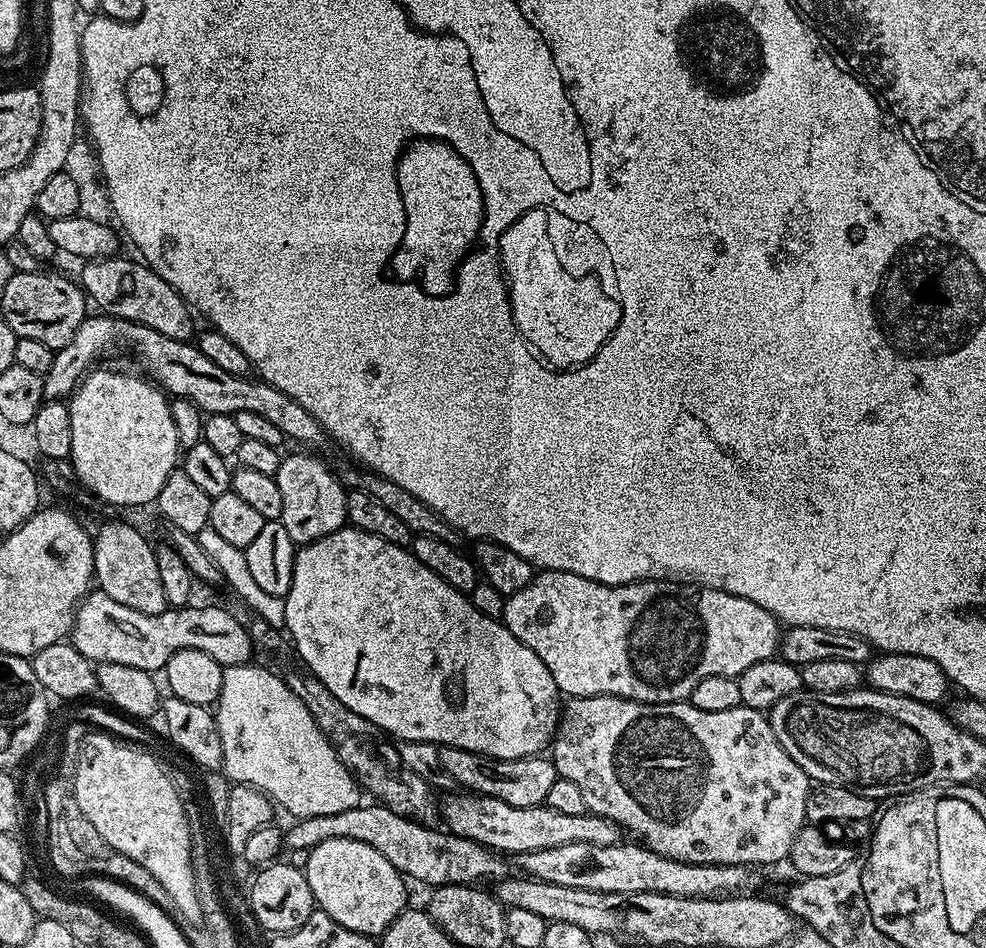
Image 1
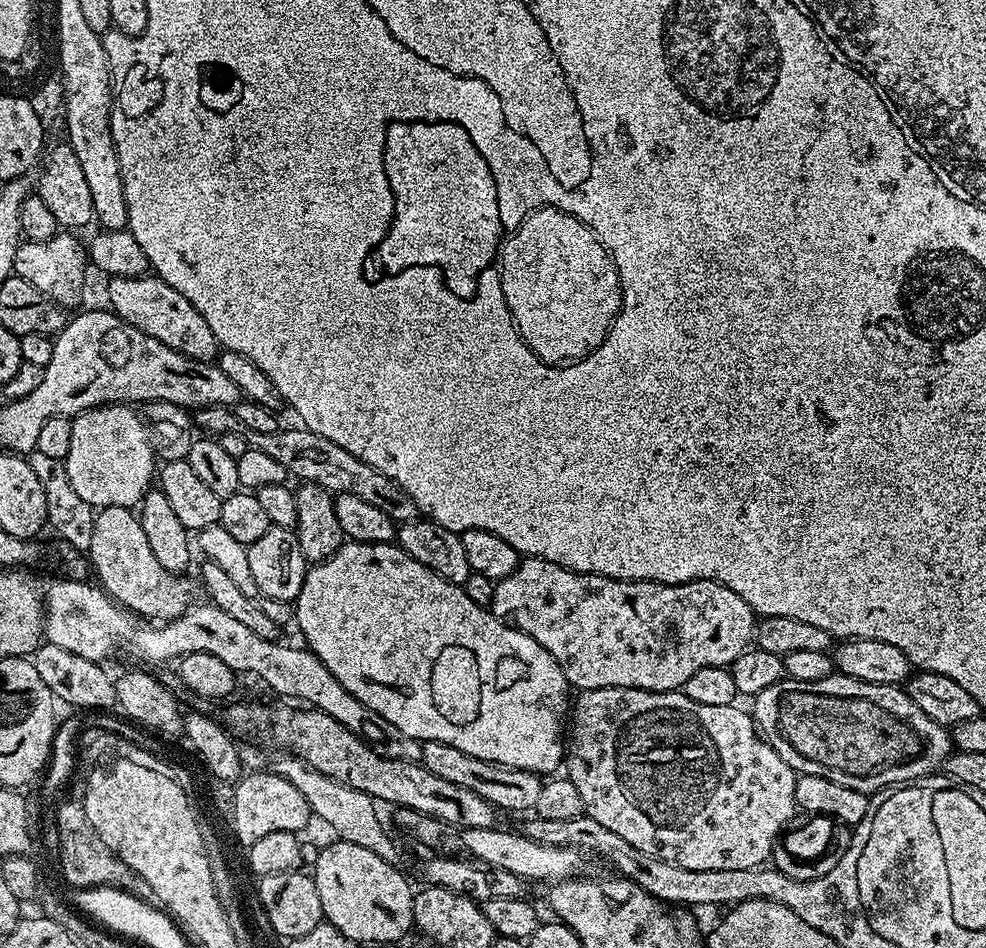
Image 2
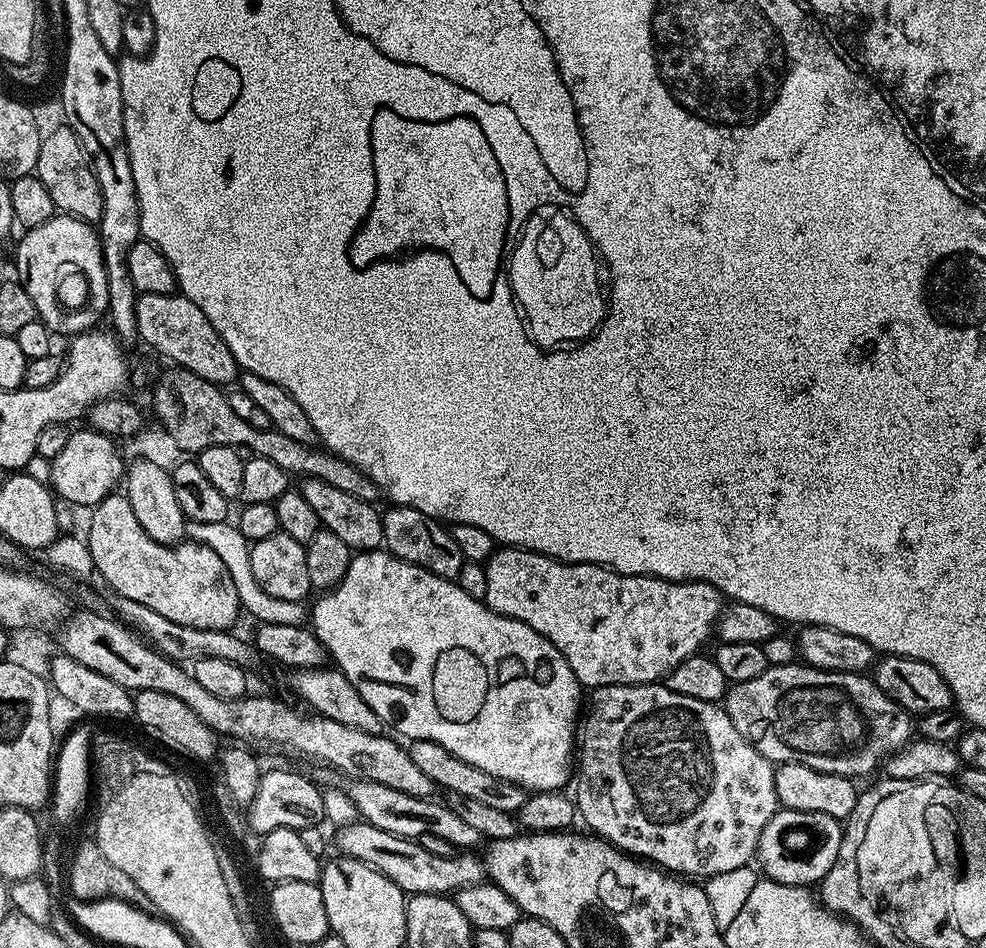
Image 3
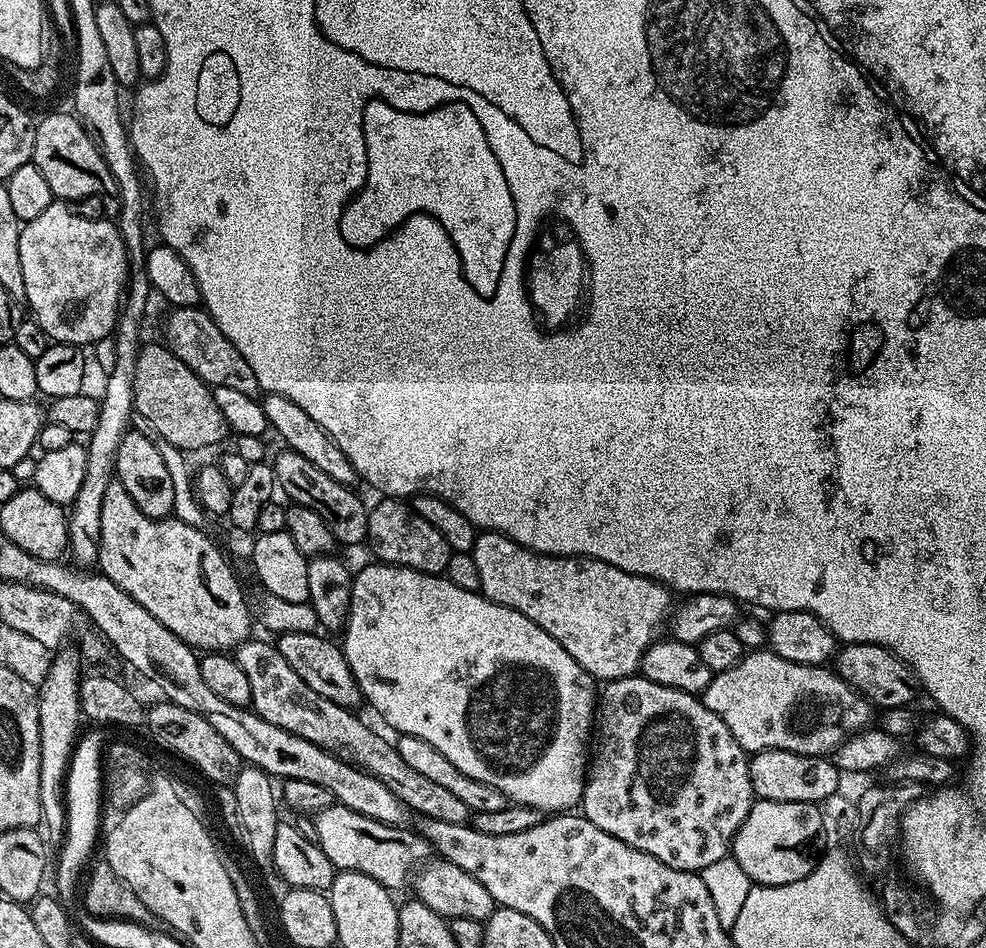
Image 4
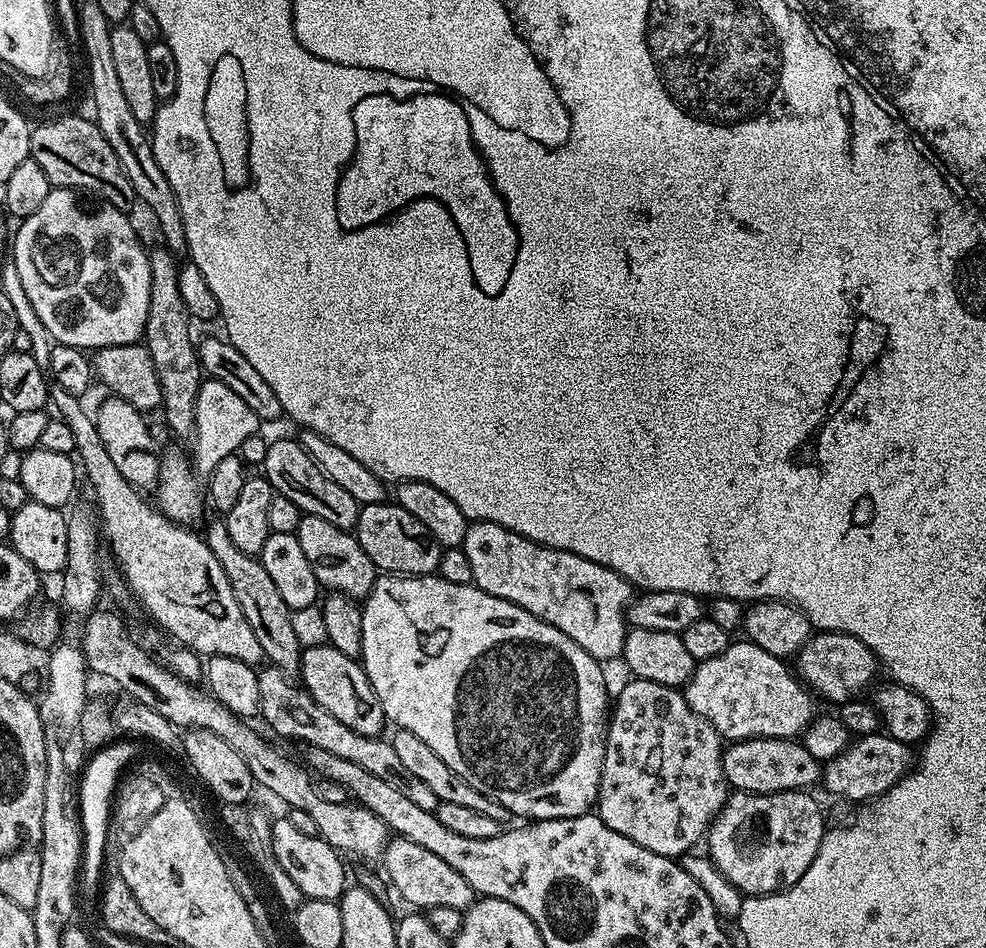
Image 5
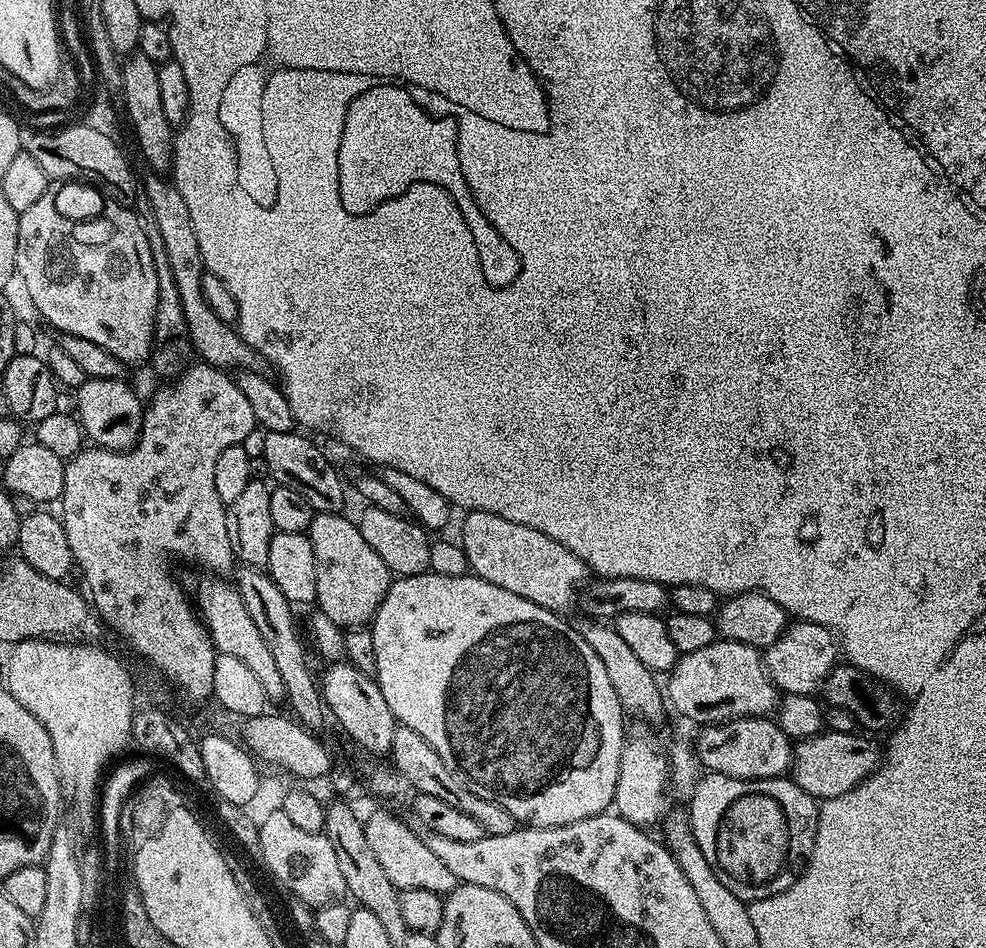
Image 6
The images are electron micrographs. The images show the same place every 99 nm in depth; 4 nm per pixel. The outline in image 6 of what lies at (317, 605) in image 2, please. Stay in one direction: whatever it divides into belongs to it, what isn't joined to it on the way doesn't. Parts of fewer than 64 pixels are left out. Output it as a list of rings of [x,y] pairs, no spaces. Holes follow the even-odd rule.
[[[429,570],[419,572],[416,576],[393,579],[386,598],[382,598],[382,606],[378,606],[370,621],[376,659],[374,679],[382,690],[382,698],[386,698],[386,706],[390,706],[397,721],[426,738],[426,742],[434,746],[438,758],[442,758],[446,770],[450,770],[450,774],[454,774],[458,782],[470,790],[470,794],[498,802],[498,806],[510,810],[510,814],[514,814],[521,825],[534,828],[553,828],[601,815],[607,809],[604,807],[612,804],[616,793],[618,766],[626,739],[626,713],[610,682],[610,674],[606,674],[606,666],[602,666],[602,658],[594,654],[583,631],[579,627],[571,628],[564,619],[561,613],[546,610],[526,598],[518,598],[518,594],[510,594],[510,590],[502,590],[502,586],[494,586],[480,576],[469,574],[446,578]]]

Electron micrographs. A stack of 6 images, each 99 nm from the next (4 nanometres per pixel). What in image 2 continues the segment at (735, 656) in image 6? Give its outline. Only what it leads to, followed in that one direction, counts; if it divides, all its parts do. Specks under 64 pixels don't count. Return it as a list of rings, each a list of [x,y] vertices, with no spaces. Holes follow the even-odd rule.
[[[839,674],[827,676],[818,682],[798,682],[785,678],[774,682],[774,686],[766,686],[766,690],[758,693],[751,704],[750,715],[756,722],[756,729],[768,741],[769,746],[782,758],[782,762],[786,762],[798,774],[830,778],[830,782],[838,782],[838,786],[850,786],[850,790],[871,794],[880,791],[882,788],[899,786],[914,780],[921,780],[924,776],[932,776],[943,769],[944,761],[954,751],[949,729],[945,728],[943,724],[934,722],[934,718],[926,718],[926,714],[922,714],[922,710],[918,706],[914,706],[914,702],[909,698],[907,691],[895,684],[871,684]]]

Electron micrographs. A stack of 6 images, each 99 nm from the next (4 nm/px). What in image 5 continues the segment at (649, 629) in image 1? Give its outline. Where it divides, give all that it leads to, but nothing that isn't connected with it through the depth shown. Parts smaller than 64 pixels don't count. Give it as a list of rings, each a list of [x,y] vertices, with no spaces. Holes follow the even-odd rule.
[[[471,521],[462,547],[466,558],[470,558],[472,583],[477,588],[486,590],[486,594],[494,594],[498,598],[514,602],[542,622],[562,630],[566,638],[578,642],[578,646],[582,646],[582,650],[586,650],[586,654],[590,654],[595,660],[607,662],[615,656],[617,659],[623,653],[626,613],[629,602],[634,599],[633,585],[628,583],[626,577],[578,554],[570,554],[557,548],[544,548],[506,526],[498,526],[498,522]]]

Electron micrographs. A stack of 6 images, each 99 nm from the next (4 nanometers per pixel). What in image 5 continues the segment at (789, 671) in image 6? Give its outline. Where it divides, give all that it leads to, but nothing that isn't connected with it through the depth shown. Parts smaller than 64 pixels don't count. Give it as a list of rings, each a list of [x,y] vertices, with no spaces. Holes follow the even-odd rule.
[[[817,631],[794,657],[797,677],[817,697],[825,696],[826,699],[833,700],[833,705],[836,706],[845,704],[847,700],[863,697],[864,691],[877,683],[876,668],[878,669],[878,661],[870,646],[845,632]]]

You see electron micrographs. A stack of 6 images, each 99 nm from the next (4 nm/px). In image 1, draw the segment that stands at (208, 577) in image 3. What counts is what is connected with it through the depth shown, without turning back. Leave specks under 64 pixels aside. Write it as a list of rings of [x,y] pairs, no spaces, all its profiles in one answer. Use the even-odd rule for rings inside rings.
[[[112,520],[94,532],[95,583],[99,591],[110,594],[114,602],[130,606],[142,614],[158,614],[169,607],[166,594],[162,594],[162,578],[158,578],[156,548],[148,545],[148,540],[132,524]]]

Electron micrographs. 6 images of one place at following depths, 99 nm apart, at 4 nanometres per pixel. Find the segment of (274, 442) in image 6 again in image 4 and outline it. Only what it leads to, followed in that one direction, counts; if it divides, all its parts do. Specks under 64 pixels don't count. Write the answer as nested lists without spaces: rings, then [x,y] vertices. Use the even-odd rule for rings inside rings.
[[[281,450],[274,459],[276,469],[276,483],[281,493],[289,496],[292,504],[301,504],[314,514],[318,514],[326,522],[326,526],[332,531],[333,541],[340,544],[361,544],[368,538],[368,513],[369,505],[360,501],[360,496],[347,484],[334,482],[334,478],[328,477],[323,470],[318,470],[302,454]]]

